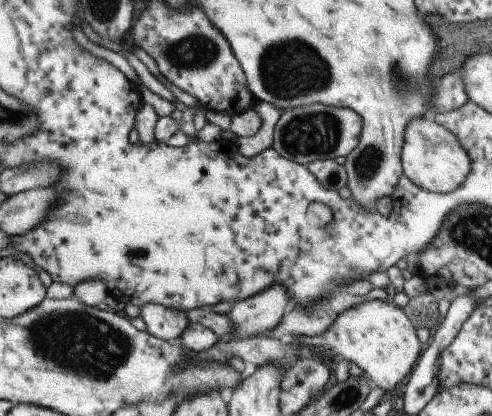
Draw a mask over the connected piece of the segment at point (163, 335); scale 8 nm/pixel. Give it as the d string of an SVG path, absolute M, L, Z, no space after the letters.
M148 302L141 307L140 315L146 330L162 340L168 341L178 338L188 328L190 320L184 310L176 308L164 308L160 304Z

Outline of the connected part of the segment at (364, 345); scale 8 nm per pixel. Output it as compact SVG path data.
M374 297L373 300L356 304L342 312L324 334L318 336L296 335L294 338L305 347L328 348L334 357L354 362L368 376L373 386L379 386L386 394L395 389L409 374L420 356L420 340L416 336L415 324L406 311L393 302Z

